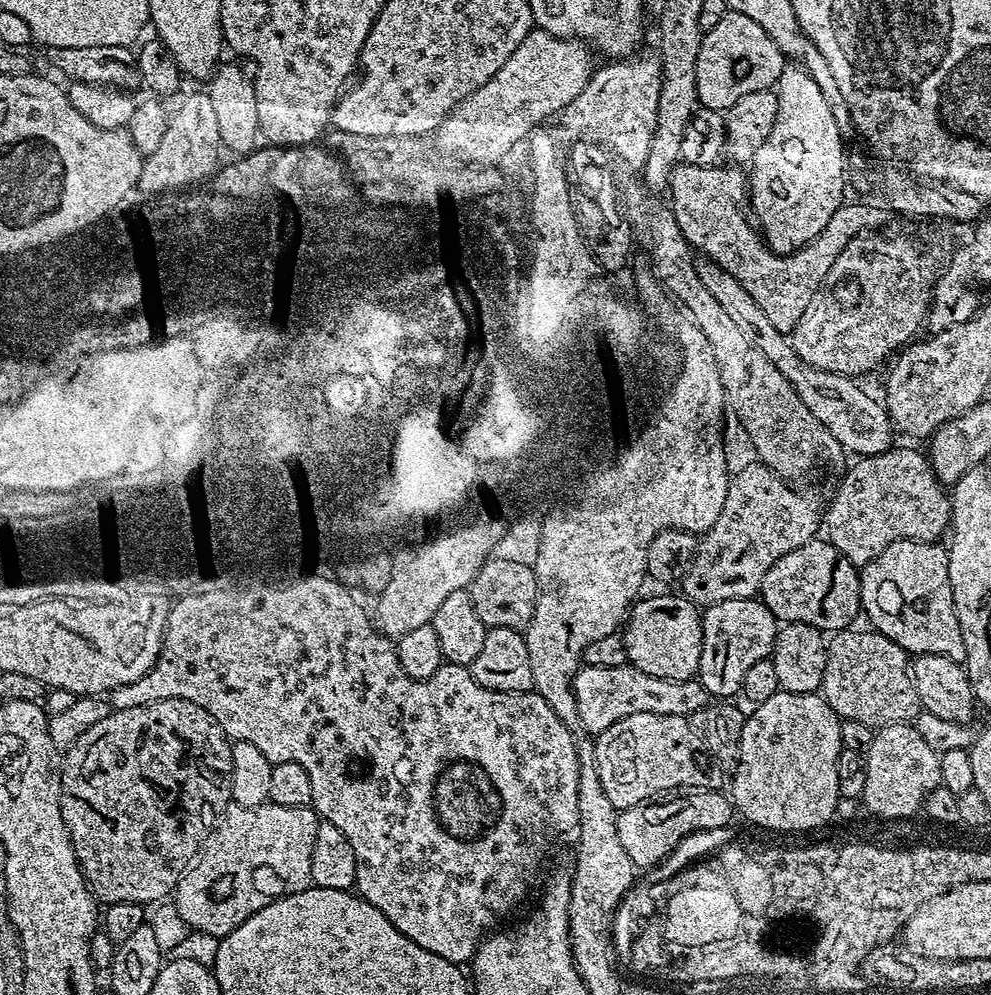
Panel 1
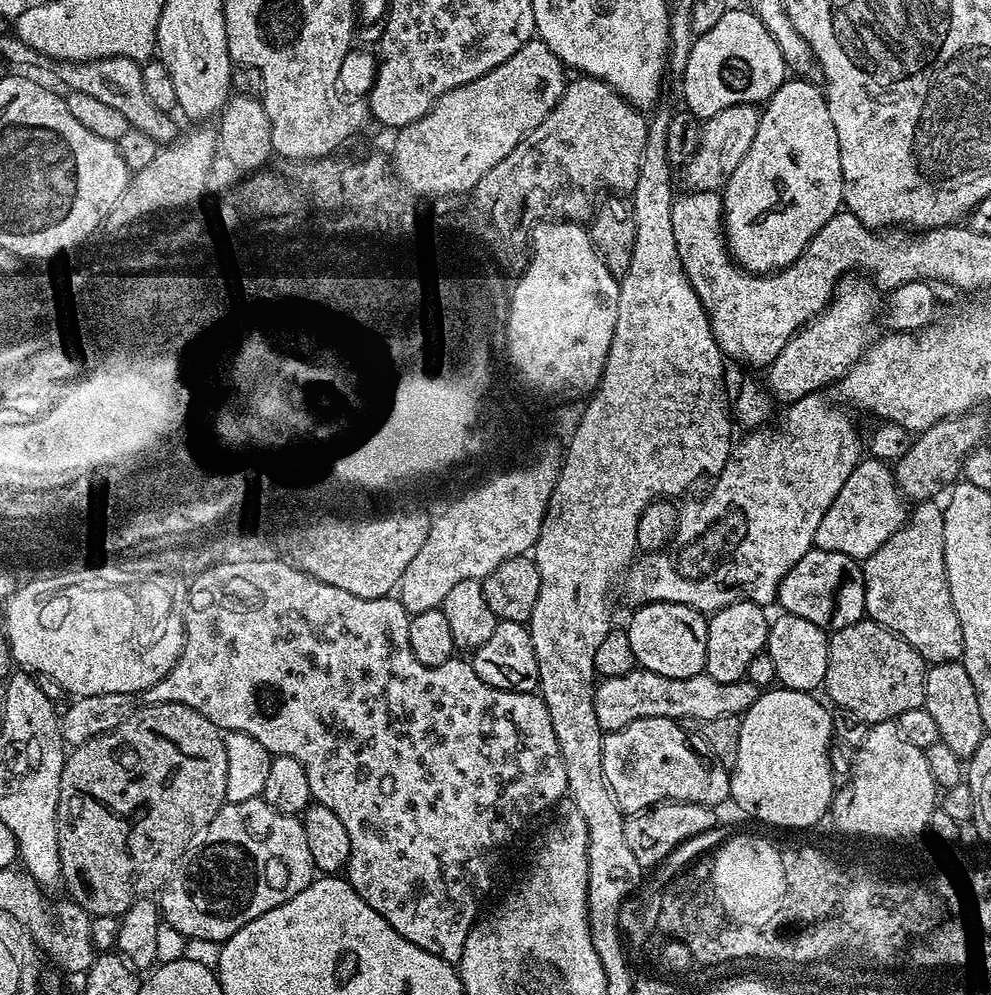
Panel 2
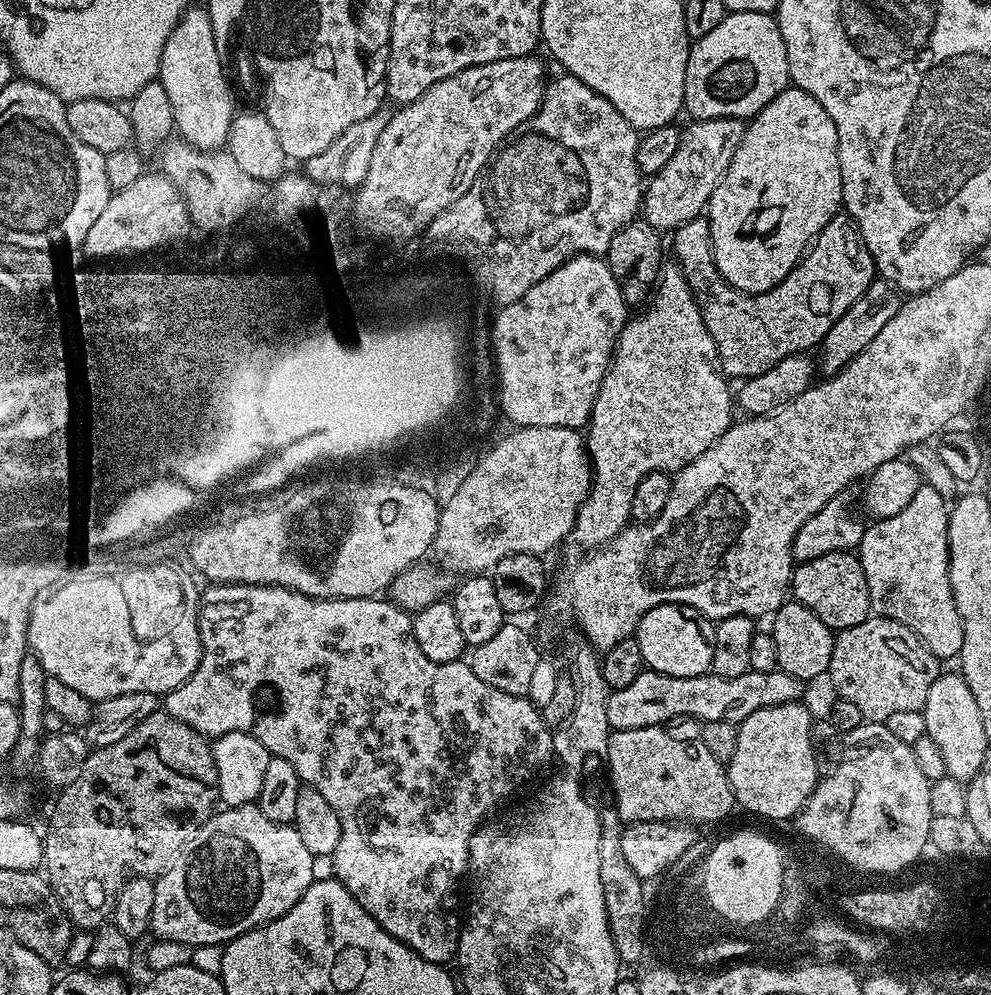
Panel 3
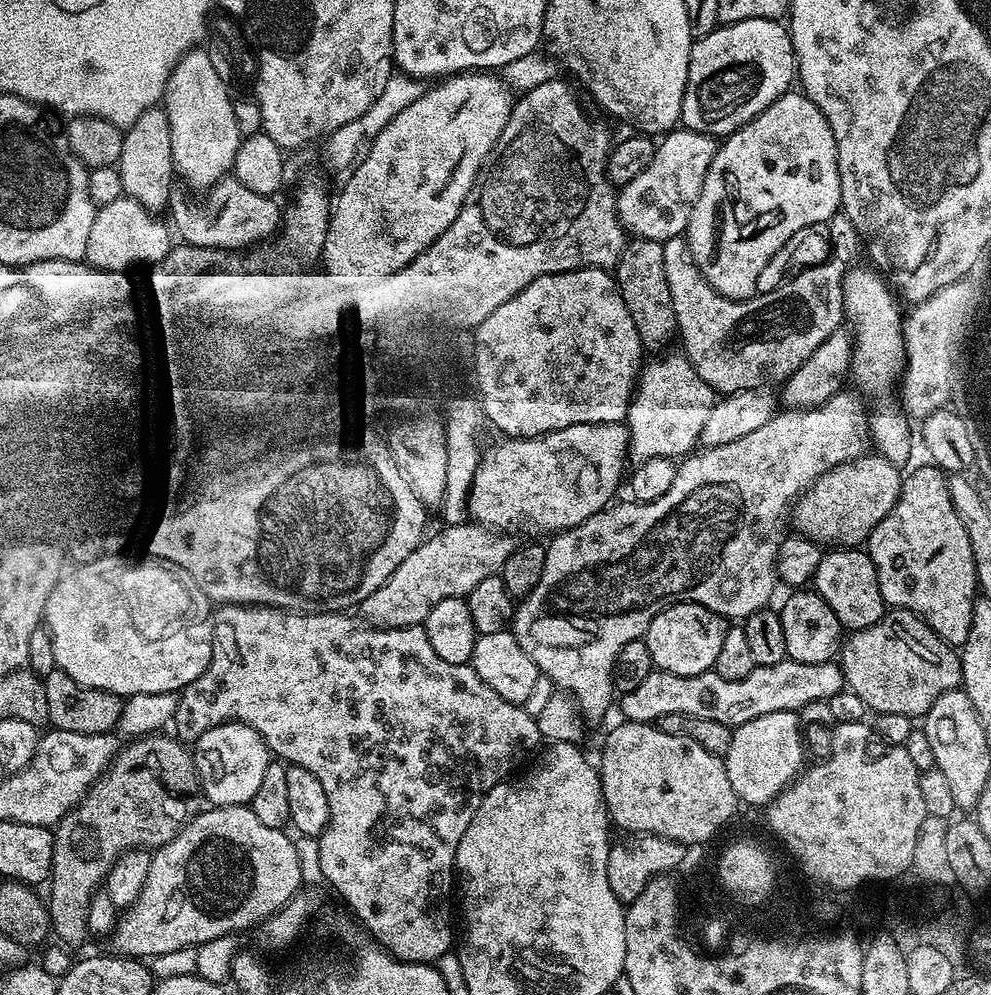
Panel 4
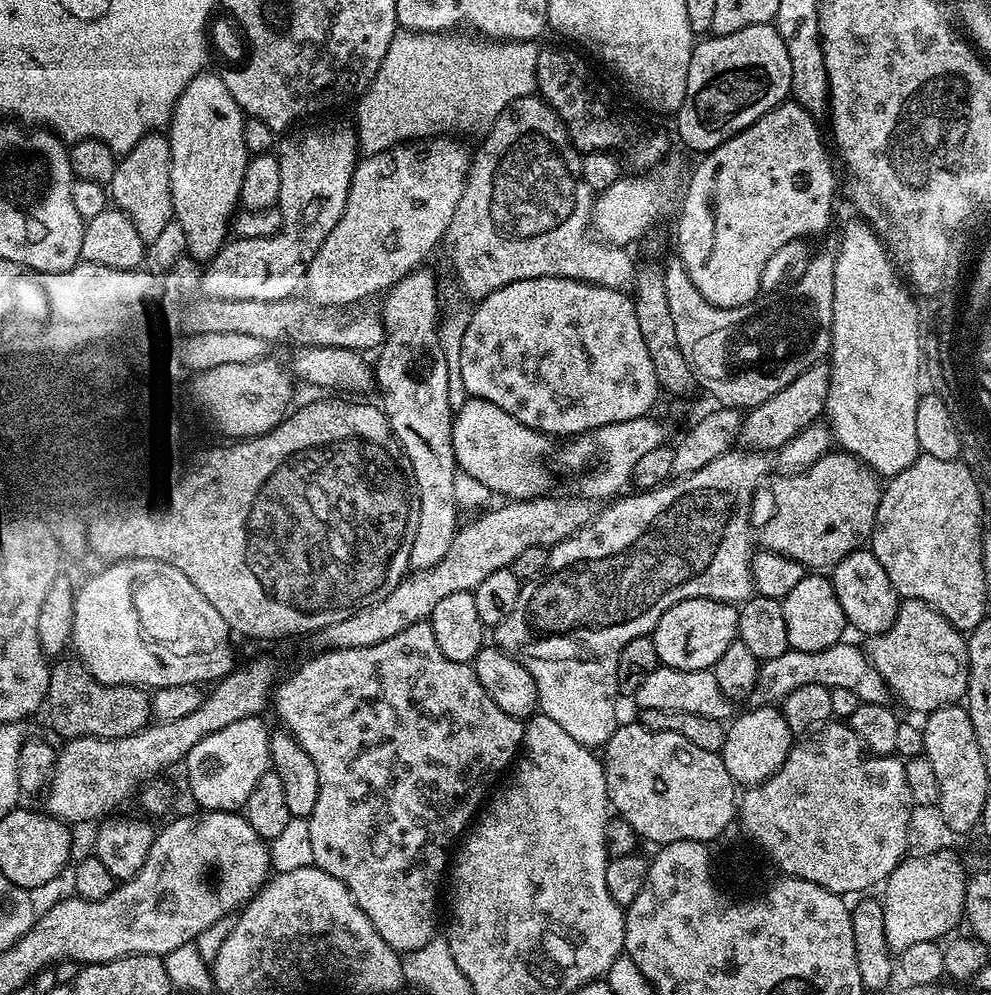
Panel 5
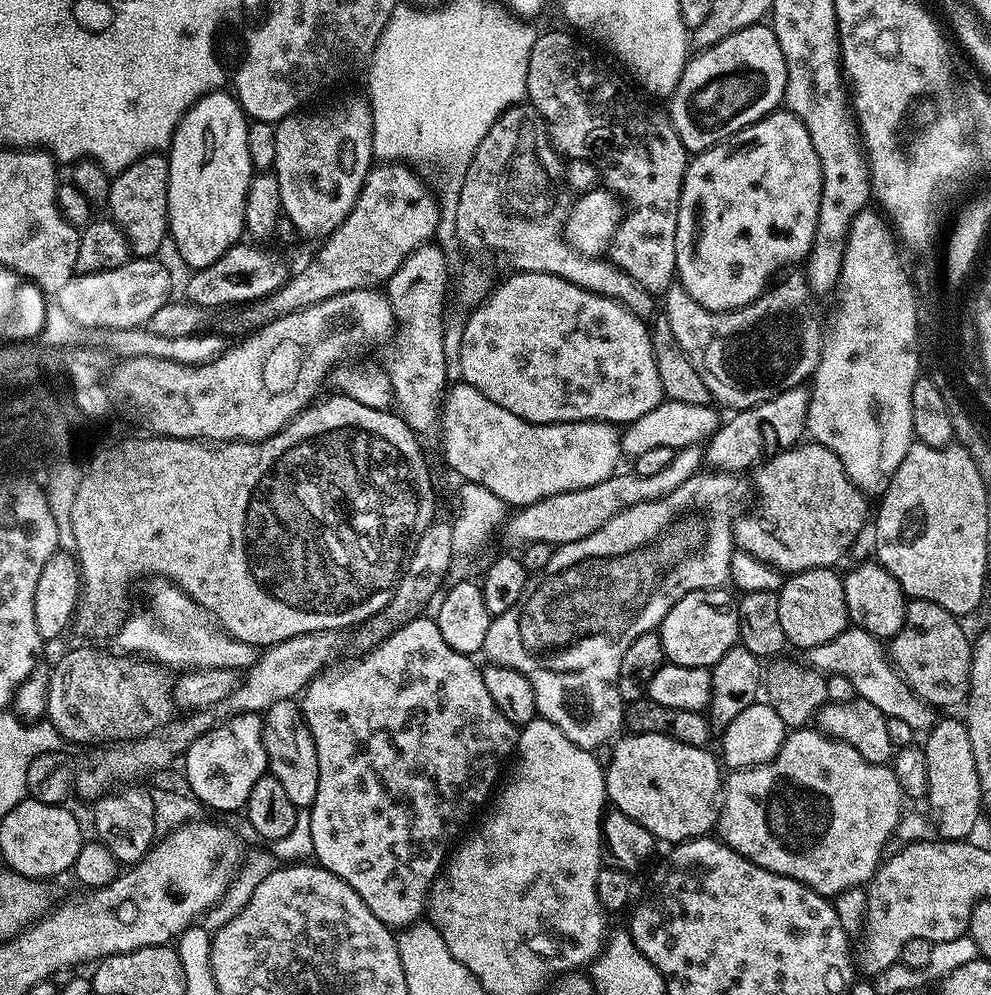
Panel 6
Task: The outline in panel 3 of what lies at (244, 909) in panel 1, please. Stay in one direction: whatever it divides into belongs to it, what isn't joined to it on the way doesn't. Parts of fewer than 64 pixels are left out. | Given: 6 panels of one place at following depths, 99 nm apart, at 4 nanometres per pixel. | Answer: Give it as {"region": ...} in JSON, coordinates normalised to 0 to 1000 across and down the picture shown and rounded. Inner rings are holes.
{"region":[[[252,807],[219,815],[198,835],[201,846],[187,851],[161,877],[156,885],[152,931],[152,936],[158,937],[161,945],[193,951],[229,950],[231,945],[238,945],[254,933],[271,929],[292,917],[313,891],[317,883],[317,862],[309,852],[309,846],[305,846],[295,828],[284,828],[282,824],[274,823],[265,811],[258,811],[262,810]]]}

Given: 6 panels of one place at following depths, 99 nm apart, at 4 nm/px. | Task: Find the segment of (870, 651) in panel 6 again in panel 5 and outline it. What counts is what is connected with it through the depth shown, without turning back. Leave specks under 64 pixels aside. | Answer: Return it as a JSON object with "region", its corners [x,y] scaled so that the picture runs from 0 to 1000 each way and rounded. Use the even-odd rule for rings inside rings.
{"region":[[[849,645],[838,649],[828,655],[800,655],[796,653],[788,657],[786,661],[777,661],[767,668],[766,698],[771,698],[775,706],[787,706],[814,687],[828,687],[842,692],[859,693],[866,697],[866,702],[873,708],[896,708],[898,696],[890,677],[882,673],[882,669],[876,666],[876,661],[871,650],[863,651],[857,645]]]}

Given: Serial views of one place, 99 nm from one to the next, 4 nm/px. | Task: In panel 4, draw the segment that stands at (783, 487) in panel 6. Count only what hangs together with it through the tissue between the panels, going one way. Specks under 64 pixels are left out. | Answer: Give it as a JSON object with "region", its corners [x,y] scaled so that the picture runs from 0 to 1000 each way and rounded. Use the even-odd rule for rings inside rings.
{"region":[[[873,456],[855,466],[847,466],[829,475],[803,502],[797,512],[797,523],[799,519],[803,530],[800,532],[828,549],[871,548],[882,529],[886,529],[886,525],[898,517],[902,505],[906,505],[909,485],[909,471],[887,456]]]}

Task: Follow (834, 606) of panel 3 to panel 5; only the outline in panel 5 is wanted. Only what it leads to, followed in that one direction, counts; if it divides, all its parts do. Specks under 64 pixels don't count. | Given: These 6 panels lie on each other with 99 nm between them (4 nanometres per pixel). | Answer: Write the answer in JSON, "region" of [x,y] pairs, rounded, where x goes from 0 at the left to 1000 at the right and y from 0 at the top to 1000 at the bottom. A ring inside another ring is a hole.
{"region":[[[865,553],[850,561],[839,572],[838,582],[842,597],[846,597],[853,624],[859,630],[861,627],[866,634],[873,635],[873,640],[879,641],[893,635],[902,625],[910,603],[905,599],[898,581],[894,581],[894,573],[890,573],[886,561],[879,553]]]}

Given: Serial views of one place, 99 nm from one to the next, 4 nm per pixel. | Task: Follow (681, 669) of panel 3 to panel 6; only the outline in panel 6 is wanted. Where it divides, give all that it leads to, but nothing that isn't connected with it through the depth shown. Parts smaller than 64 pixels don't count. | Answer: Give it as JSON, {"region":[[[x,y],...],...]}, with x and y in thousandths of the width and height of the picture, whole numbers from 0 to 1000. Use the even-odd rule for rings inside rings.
{"region":[[[734,590],[709,591],[689,599],[674,614],[664,632],[671,664],[684,669],[717,672],[735,654],[744,650],[747,642],[744,606],[744,600]]]}

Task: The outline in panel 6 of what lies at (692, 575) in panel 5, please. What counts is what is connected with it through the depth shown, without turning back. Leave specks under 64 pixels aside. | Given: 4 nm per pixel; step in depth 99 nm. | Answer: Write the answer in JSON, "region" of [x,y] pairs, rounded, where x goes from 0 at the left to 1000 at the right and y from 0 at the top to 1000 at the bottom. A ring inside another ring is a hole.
{"region":[[[718,472],[703,476],[667,503],[636,509],[635,512],[628,513],[626,517],[612,525],[606,532],[600,533],[599,537],[595,537],[591,541],[583,541],[583,545],[564,548],[558,554],[555,565],[551,565],[551,569],[545,575],[534,578],[531,589],[527,593],[527,601],[523,601],[523,605],[519,605],[519,609],[515,609],[515,613],[511,613],[511,617],[496,621],[496,628],[490,633],[487,658],[492,658],[491,662],[495,666],[503,669],[515,669],[515,673],[523,673],[523,677],[531,677],[531,681],[535,681],[535,689],[539,689],[542,717],[559,730],[563,730],[563,734],[567,734],[567,738],[571,738],[571,742],[575,742],[575,746],[594,754],[600,754],[621,745],[630,732],[632,711],[632,706],[626,699],[622,688],[624,669],[628,669],[628,657],[632,657],[636,645],[640,645],[640,641],[644,641],[644,637],[652,637],[665,632],[666,626],[670,624],[674,614],[692,597],[709,591],[729,591],[736,586],[737,557],[741,554],[739,542],[741,514],[739,515],[739,507],[735,504],[735,482],[734,477],[724,476]]]}

